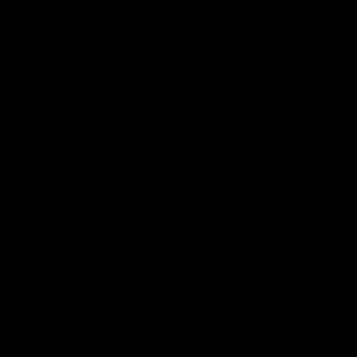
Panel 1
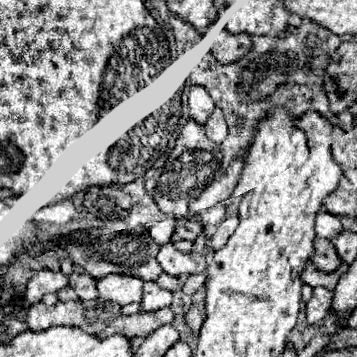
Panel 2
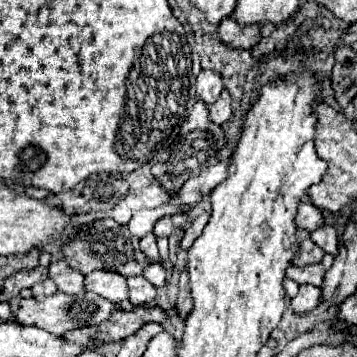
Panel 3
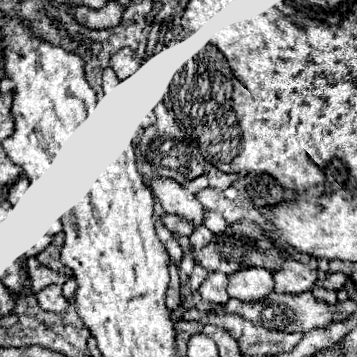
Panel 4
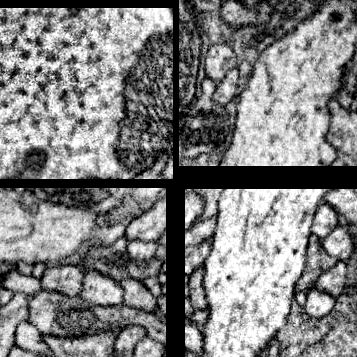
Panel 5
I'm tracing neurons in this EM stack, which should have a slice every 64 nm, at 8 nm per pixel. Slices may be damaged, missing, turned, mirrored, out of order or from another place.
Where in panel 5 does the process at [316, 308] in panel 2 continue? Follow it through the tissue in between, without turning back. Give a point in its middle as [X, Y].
[318, 304]

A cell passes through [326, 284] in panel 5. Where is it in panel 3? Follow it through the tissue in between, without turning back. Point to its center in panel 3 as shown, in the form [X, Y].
[311, 274]

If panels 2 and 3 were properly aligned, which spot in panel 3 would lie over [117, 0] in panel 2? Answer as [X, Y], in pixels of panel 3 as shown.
[140, 7]

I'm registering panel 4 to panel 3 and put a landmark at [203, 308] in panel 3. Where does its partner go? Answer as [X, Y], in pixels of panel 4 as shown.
[160, 313]

